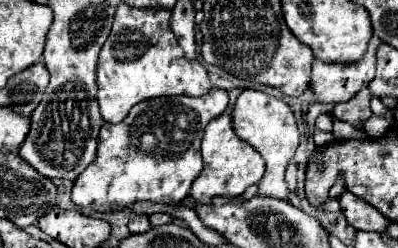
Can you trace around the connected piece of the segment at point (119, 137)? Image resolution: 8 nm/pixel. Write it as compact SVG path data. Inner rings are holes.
M210 89L204 97L158 97L146 99L130 109L120 123L104 123L98 137L96 159L78 175L72 201L90 211L128 211L136 203L180 203L194 177L202 173L200 143L204 127L228 107L224 89Z

